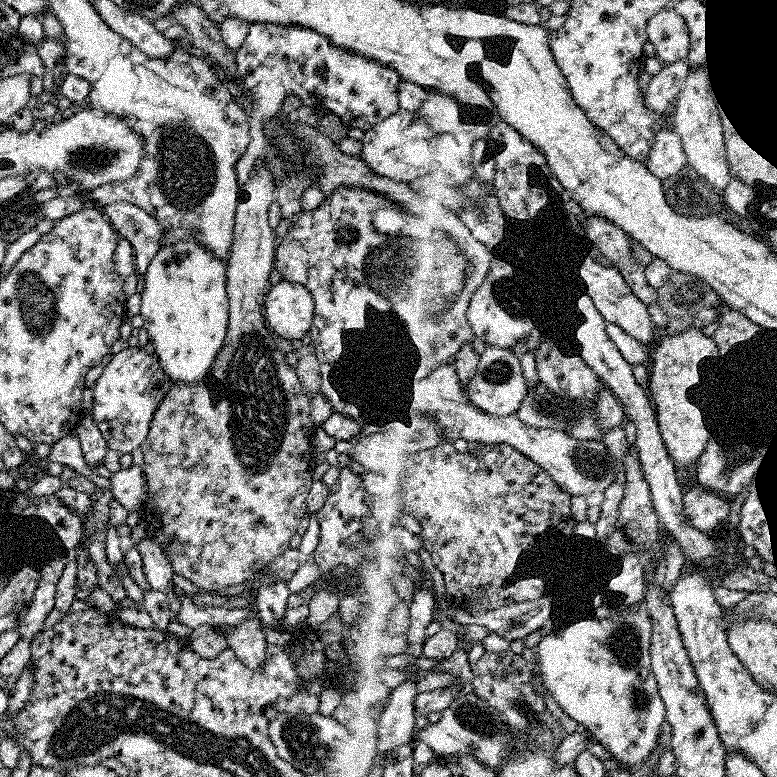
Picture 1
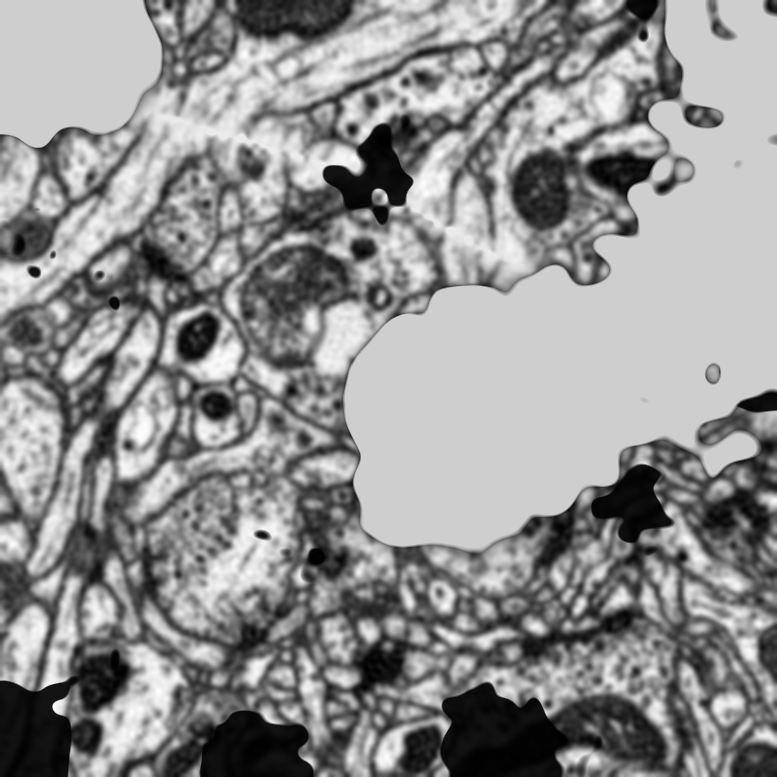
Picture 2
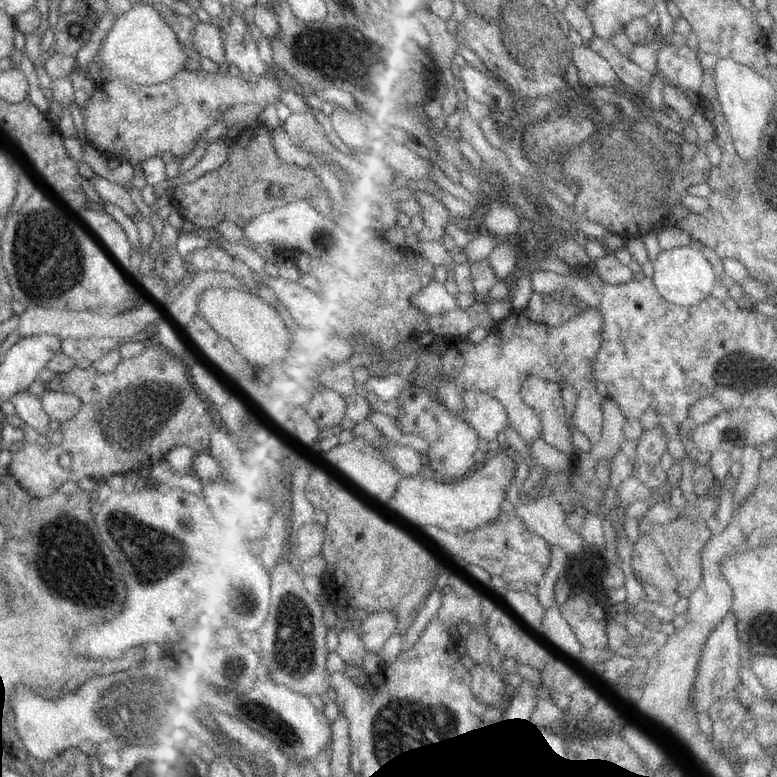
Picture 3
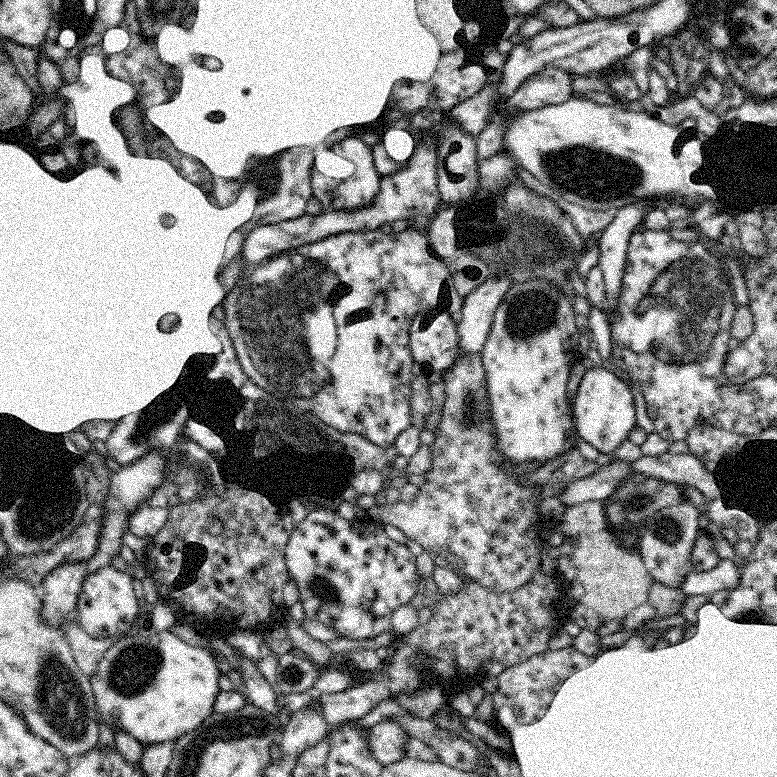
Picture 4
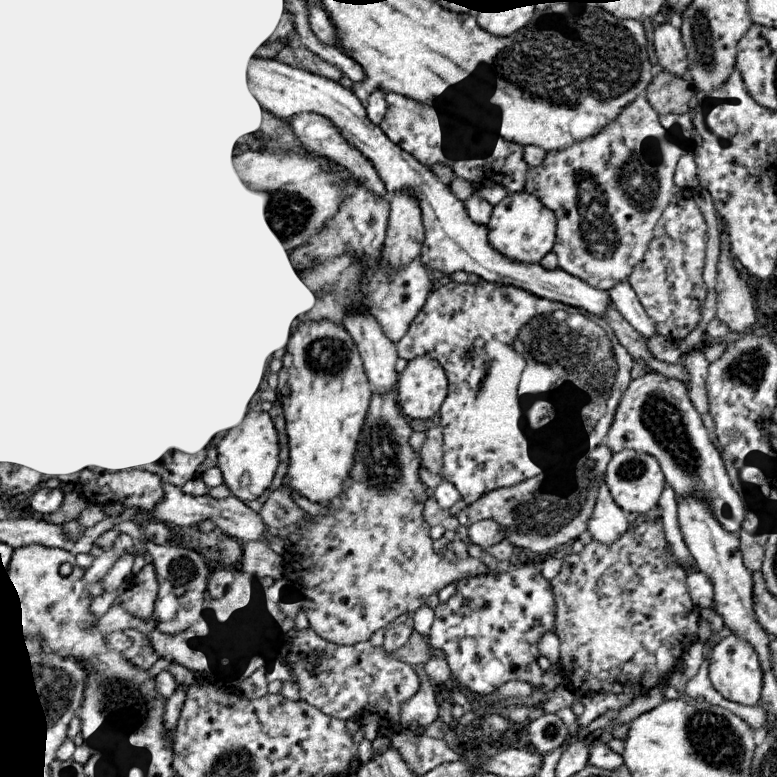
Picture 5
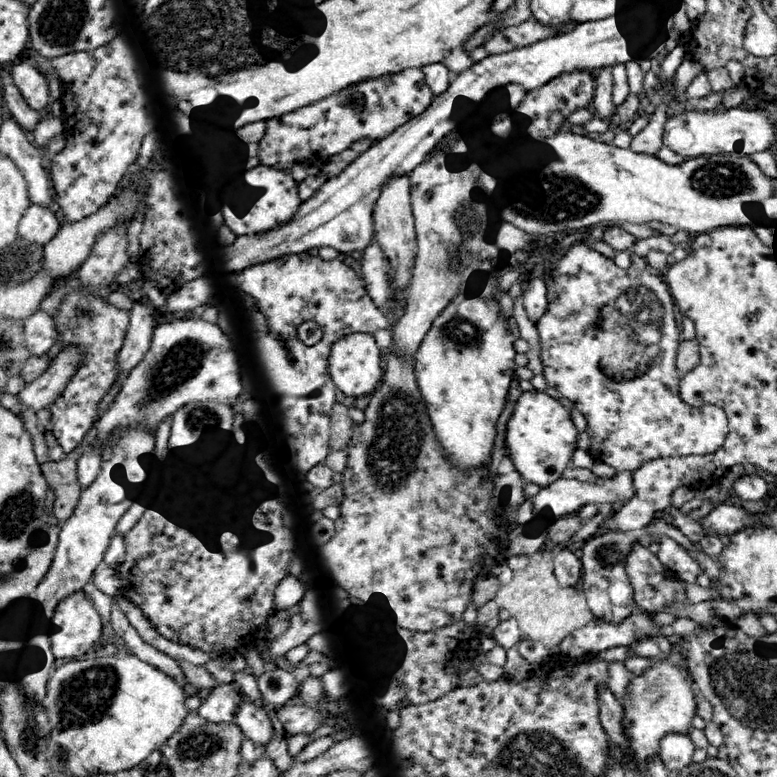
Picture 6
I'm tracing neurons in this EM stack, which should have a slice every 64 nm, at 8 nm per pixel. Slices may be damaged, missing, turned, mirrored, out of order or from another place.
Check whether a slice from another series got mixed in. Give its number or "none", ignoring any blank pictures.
3

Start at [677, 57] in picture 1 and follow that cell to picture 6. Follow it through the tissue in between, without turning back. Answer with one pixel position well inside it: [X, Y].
[32, 84]

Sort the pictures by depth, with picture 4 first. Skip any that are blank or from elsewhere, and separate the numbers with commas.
4, 5, 6, 2, 1

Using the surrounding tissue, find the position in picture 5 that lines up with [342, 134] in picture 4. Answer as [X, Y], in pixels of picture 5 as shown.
[522, 190]

